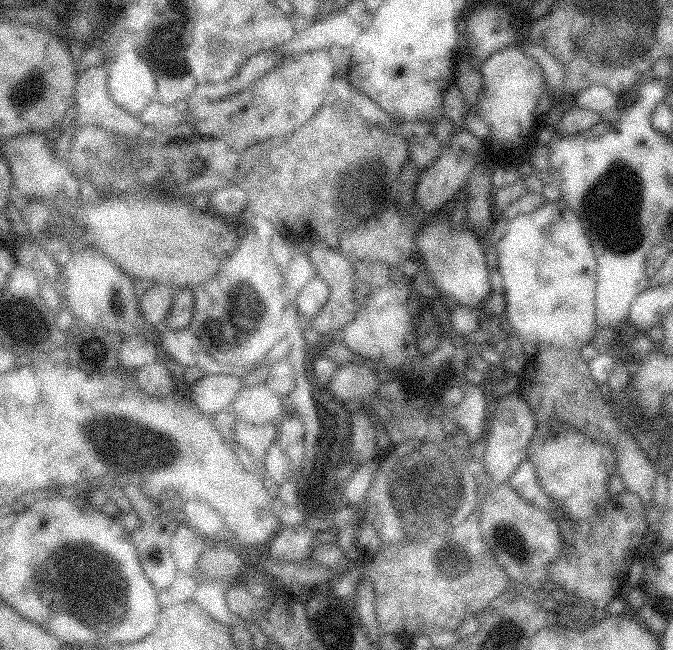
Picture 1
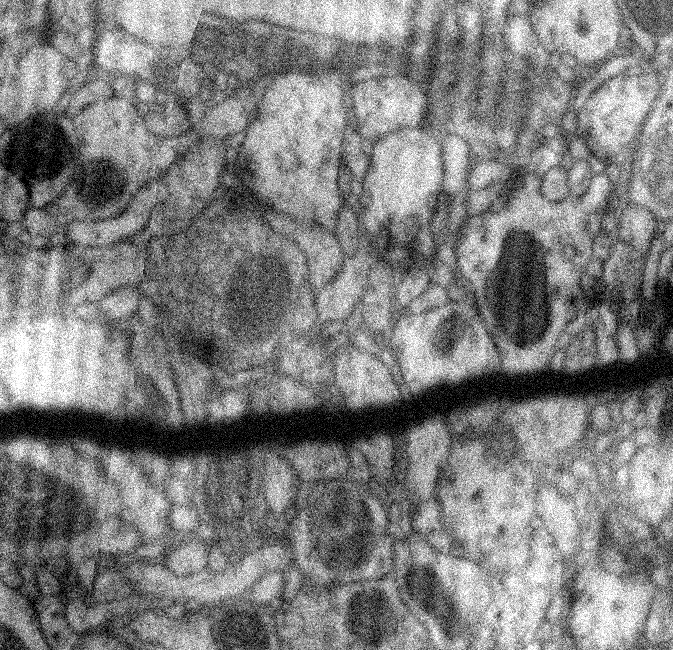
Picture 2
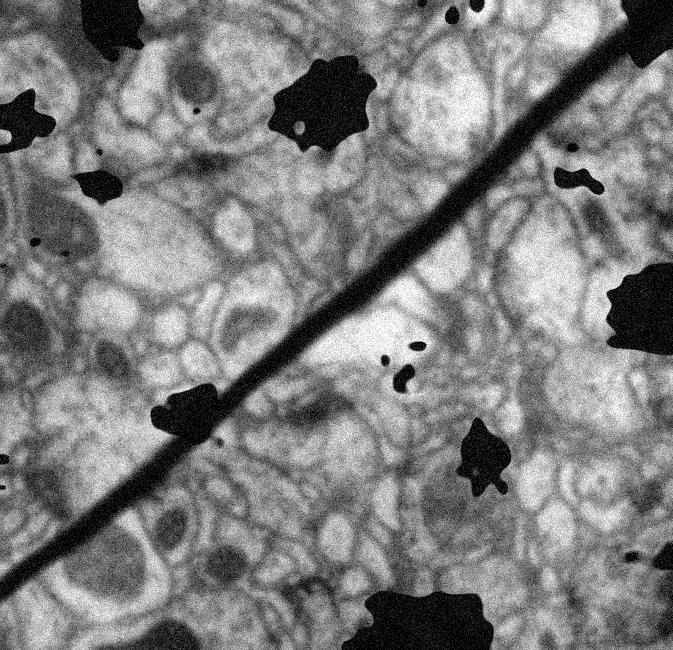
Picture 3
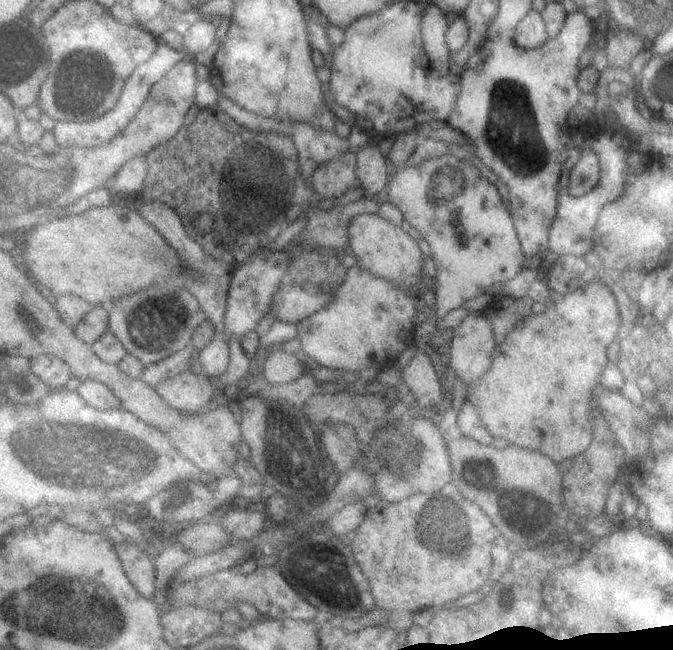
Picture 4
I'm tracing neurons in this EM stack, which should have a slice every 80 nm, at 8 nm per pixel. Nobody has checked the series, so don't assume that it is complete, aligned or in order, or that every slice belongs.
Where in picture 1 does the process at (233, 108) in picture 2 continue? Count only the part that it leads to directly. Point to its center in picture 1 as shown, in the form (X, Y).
(338, 28)

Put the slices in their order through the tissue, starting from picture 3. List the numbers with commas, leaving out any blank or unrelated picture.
3, 1, 2, 4

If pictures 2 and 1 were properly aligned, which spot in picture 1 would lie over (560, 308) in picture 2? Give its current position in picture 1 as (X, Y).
(656, 227)

